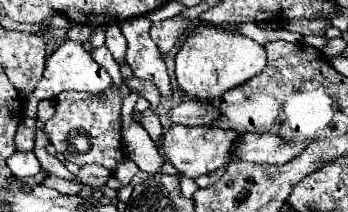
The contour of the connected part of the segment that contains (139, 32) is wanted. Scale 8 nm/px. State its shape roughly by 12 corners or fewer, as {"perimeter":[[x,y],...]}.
{"perimeter":[[150,18],[124,20],[126,62],[170,96],[170,78],[150,38]]}

